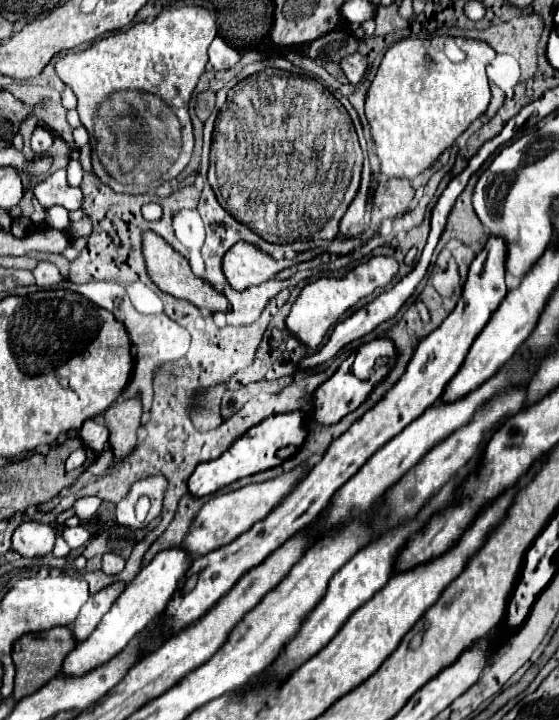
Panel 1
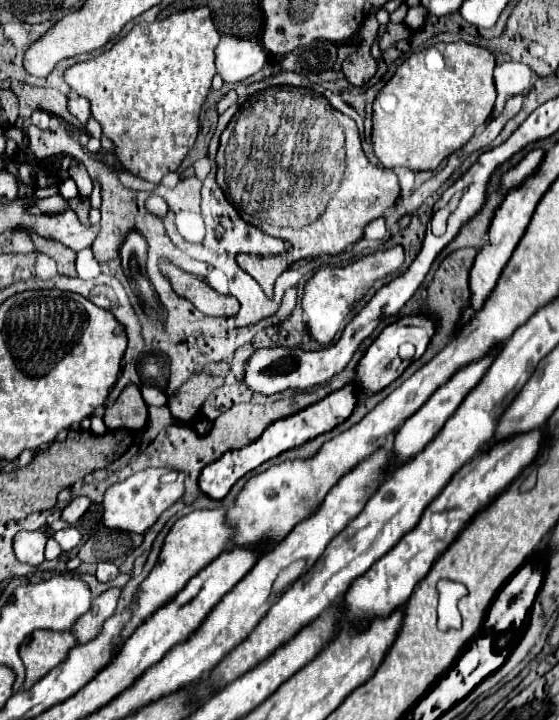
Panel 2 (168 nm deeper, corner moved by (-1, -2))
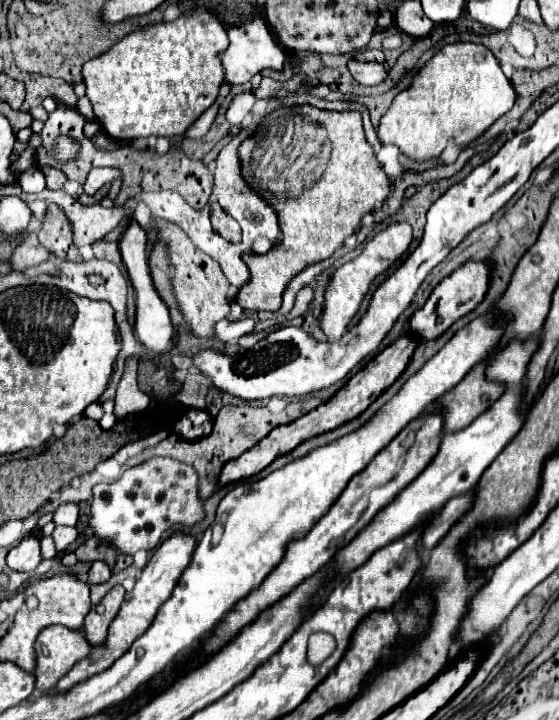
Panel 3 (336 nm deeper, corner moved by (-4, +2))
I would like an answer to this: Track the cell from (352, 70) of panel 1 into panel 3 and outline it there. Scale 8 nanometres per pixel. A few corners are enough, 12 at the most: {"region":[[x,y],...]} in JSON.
{"region":[[350,58],[352,78],[374,86],[386,78],[378,62],[358,62]]}

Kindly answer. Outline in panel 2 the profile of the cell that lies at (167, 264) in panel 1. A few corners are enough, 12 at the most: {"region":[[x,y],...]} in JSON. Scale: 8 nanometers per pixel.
{"region":[[175,268],[165,276],[207,316],[235,316],[239,300],[215,292],[207,282]]}

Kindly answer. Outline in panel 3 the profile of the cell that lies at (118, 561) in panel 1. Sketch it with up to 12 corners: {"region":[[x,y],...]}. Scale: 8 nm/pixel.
{"region":[[98,560],[88,572],[88,582],[110,580],[112,568]]}

